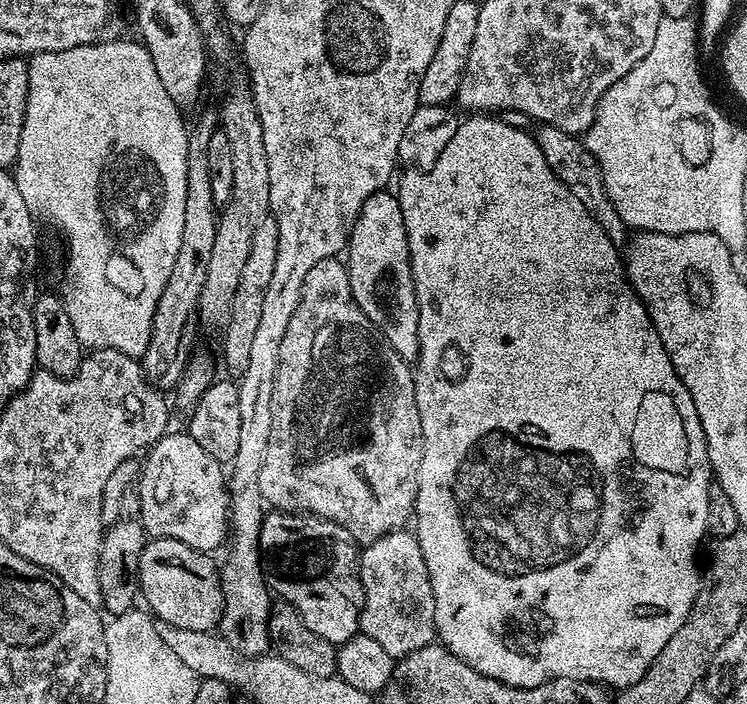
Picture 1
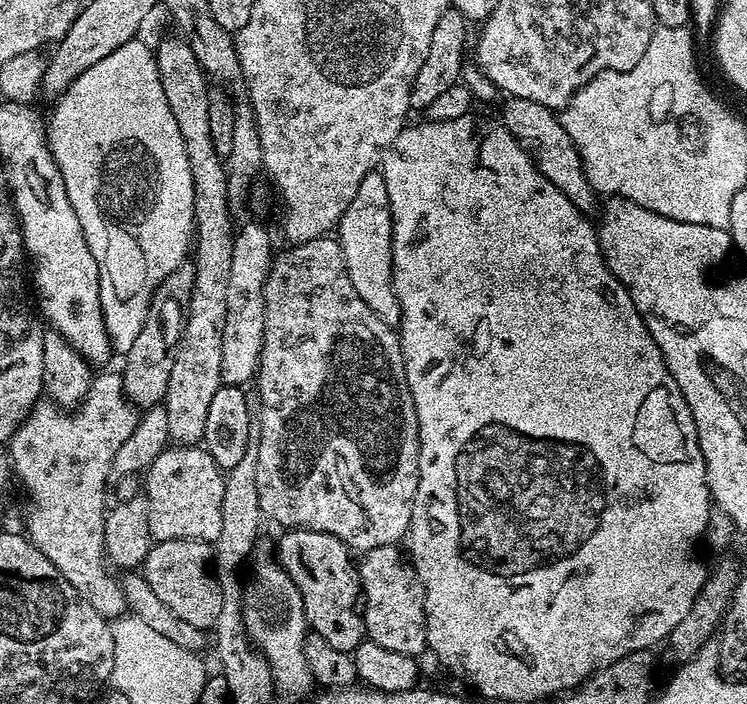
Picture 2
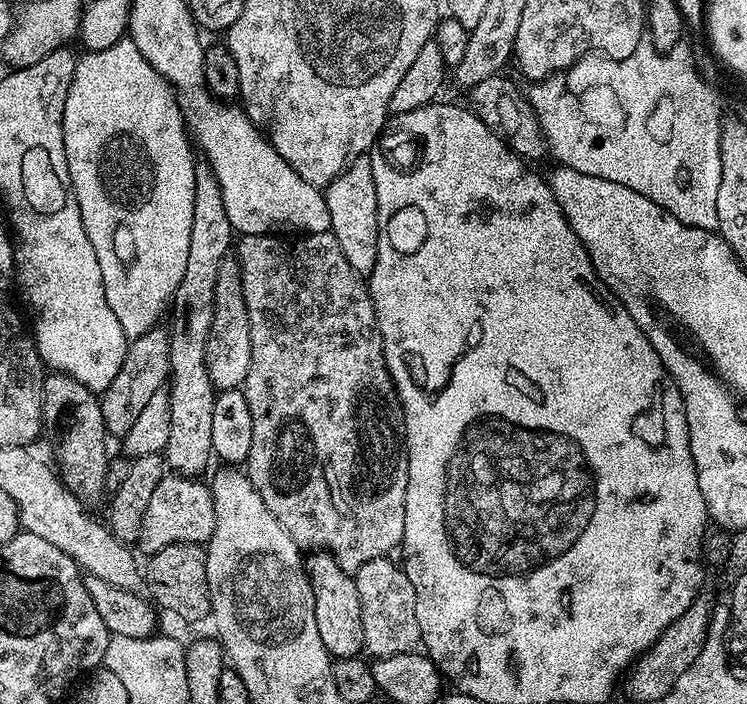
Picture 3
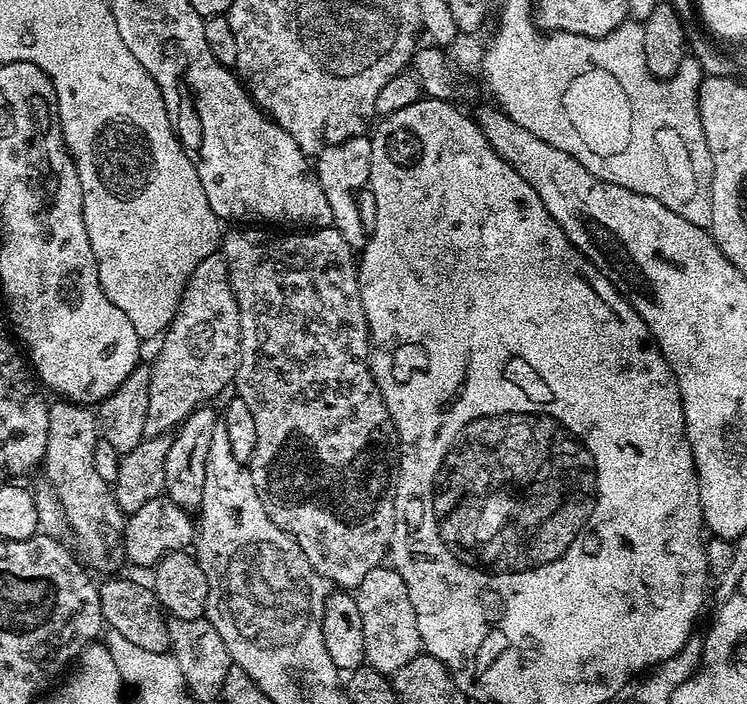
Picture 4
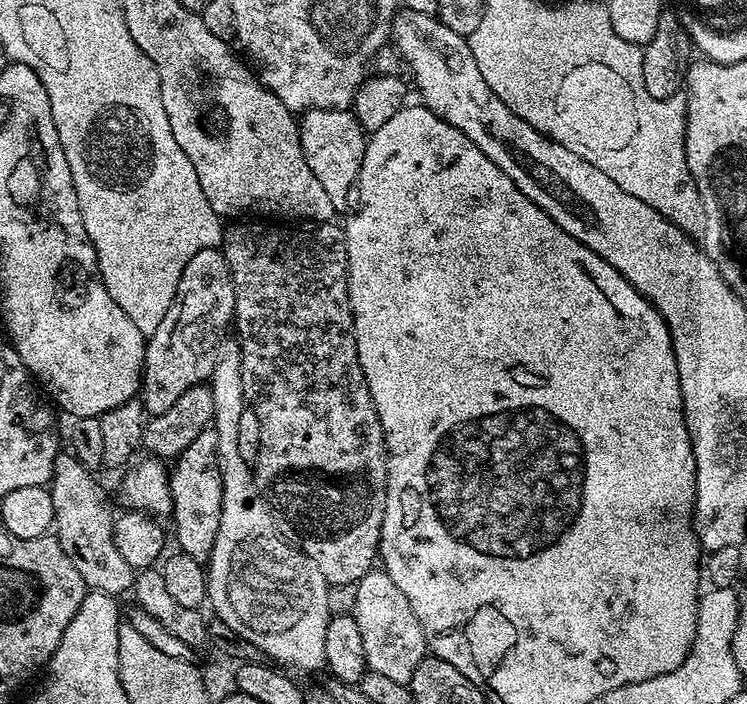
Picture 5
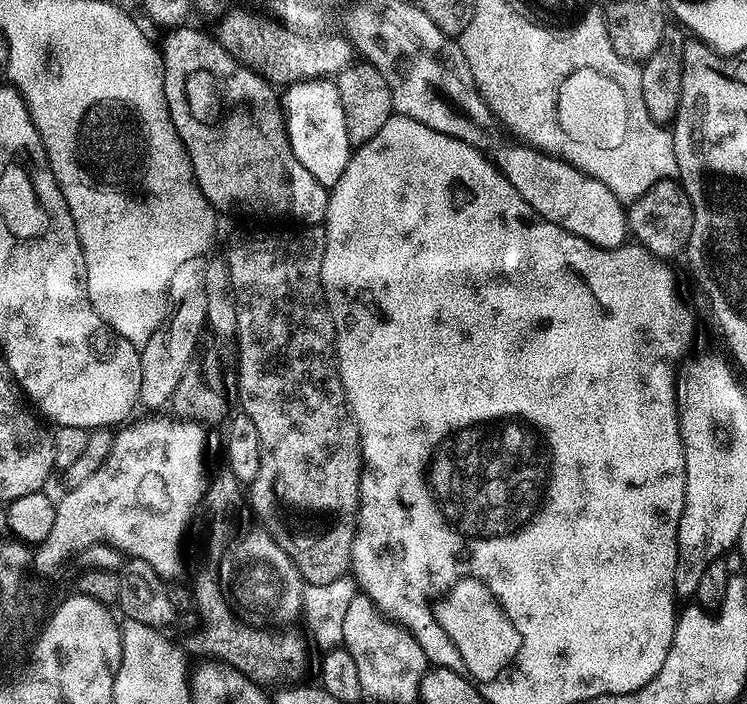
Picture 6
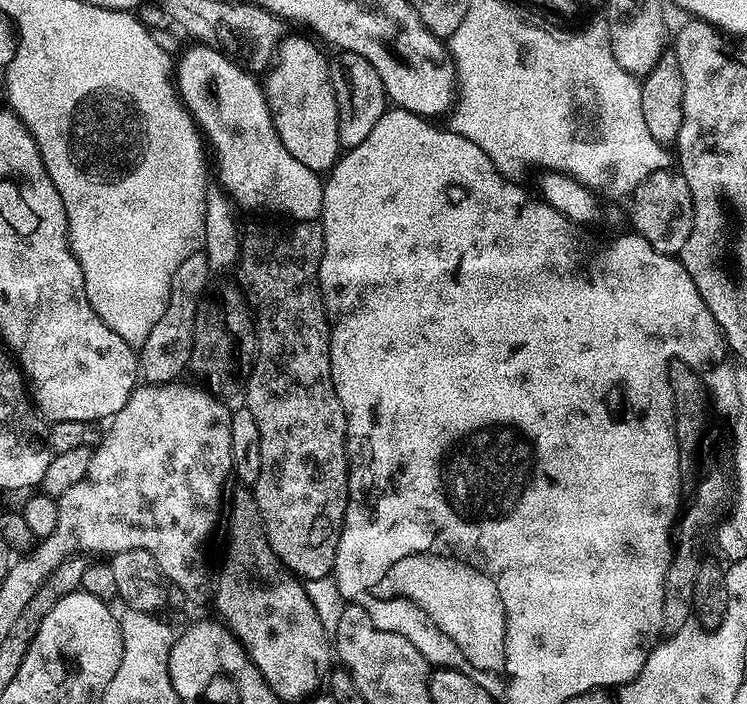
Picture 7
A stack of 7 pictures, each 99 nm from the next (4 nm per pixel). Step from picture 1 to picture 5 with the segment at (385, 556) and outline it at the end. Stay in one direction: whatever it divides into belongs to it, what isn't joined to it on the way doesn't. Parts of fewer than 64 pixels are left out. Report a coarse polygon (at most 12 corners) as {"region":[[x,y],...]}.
{"region":[[382,570],[356,581],[350,615],[367,671],[406,686],[424,631]]}

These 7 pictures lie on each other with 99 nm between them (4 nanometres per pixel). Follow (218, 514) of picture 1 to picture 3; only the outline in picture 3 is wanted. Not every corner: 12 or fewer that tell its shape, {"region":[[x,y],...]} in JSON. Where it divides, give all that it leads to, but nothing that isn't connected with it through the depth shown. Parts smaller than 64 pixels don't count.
{"region":[[165,474],[142,517],[151,558],[174,543],[207,545],[211,487]]}

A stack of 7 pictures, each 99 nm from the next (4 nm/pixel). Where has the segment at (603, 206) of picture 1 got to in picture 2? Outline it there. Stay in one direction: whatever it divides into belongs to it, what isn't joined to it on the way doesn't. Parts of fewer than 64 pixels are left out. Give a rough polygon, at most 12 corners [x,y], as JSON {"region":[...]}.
{"region":[[530,98],[499,119],[580,212],[597,211],[582,158],[559,115]]}

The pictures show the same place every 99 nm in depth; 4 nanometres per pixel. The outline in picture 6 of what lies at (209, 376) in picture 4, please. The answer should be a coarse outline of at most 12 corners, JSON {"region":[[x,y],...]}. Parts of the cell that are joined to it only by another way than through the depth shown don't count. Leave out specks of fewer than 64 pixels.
{"region":[[208,260],[182,262],[140,348],[139,403],[169,403],[205,334]]}

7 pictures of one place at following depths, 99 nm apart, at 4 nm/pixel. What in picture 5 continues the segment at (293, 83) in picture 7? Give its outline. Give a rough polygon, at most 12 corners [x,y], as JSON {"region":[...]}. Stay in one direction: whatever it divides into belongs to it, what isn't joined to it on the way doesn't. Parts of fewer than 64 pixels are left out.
{"region":[[309,109],[298,129],[333,209],[360,179],[366,143],[351,111]]}

